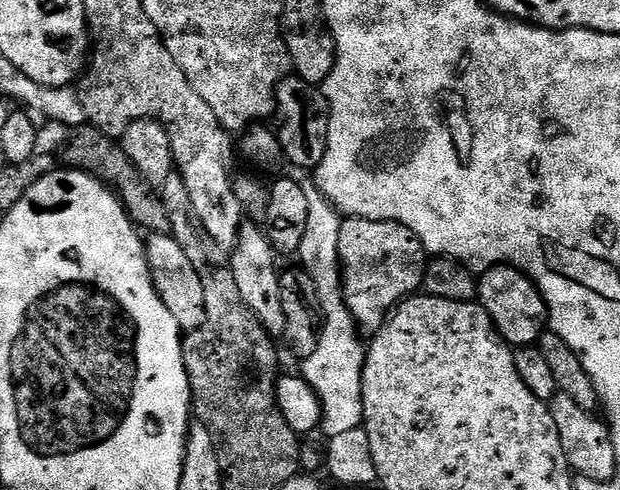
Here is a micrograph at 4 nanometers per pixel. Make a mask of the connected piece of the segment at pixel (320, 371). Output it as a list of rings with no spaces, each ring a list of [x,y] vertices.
[[[288,163],[284,169],[284,179],[297,182],[309,203],[308,225],[305,226],[305,237],[301,240],[297,258],[300,258],[300,265],[317,289],[322,318],[317,350],[304,359],[301,374],[319,397],[323,408],[321,430],[330,438],[360,428],[364,423],[363,368],[367,348],[362,344],[358,324],[344,302],[342,268],[339,264],[342,215],[320,190],[310,169]]]

